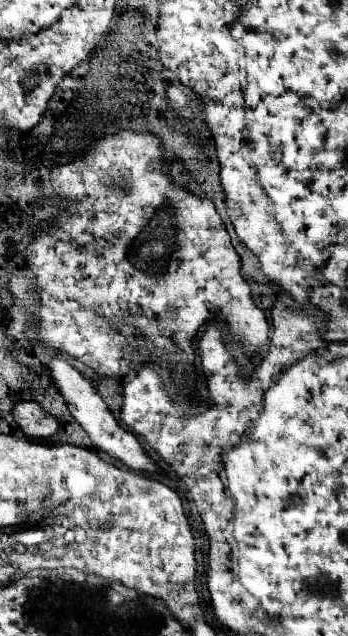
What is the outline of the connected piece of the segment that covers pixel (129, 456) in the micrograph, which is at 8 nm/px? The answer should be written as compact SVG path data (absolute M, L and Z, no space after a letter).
M55 357L55 359L51 361L49 371L51 371L51 377L53 377L57 389L59 389L61 395L65 397L71 415L77 419L77 423L87 431L89 439L91 439L101 451L105 451L105 453L109 453L111 457L123 461L127 467L131 467L131 469L135 469L135 471L149 471L149 473L155 473L155 471L157 471L157 465L155 465L153 459L147 455L147 451L143 449L143 445L139 443L139 439L117 423L117 419L113 417L113 413L109 411L109 407L103 403L103 399L95 393L95 389L91 387L91 383L89 383L79 371L75 371L75 369L73 369L65 359L61 359L61 357Z

